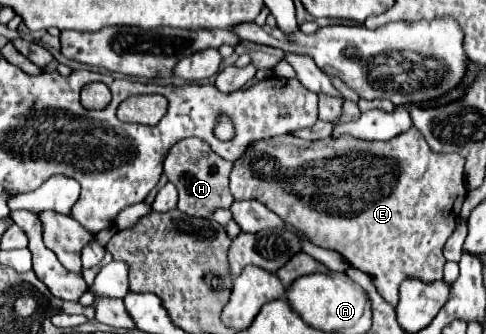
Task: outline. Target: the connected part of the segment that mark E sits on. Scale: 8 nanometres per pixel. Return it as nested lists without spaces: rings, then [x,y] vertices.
[[[415,127],[389,141],[361,141],[345,135],[339,139],[305,141],[281,135],[257,141],[235,161],[229,191],[235,201],[255,199],[267,205],[287,225],[307,235],[311,243],[341,253],[355,269],[369,275],[379,295],[395,307],[399,285],[405,279],[415,277],[423,283],[443,279],[445,257],[441,249],[455,231],[467,195],[463,165],[465,157],[459,153],[433,153]]]

